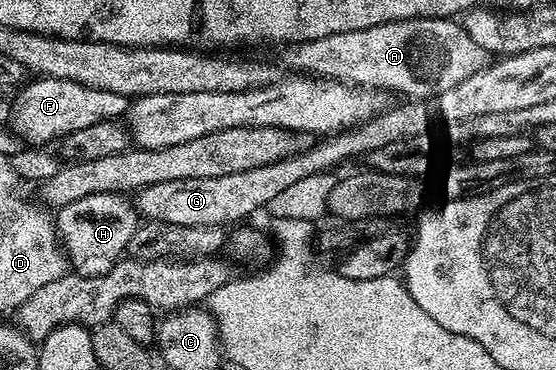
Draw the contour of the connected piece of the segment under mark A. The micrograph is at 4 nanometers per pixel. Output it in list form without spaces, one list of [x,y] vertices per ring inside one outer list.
[[[410,17],[400,21],[386,21],[380,25],[365,27],[361,31],[345,31],[288,45],[282,53],[282,68],[292,74],[312,75],[319,79],[340,81],[342,85],[386,91],[388,94],[404,93],[402,96],[407,99],[439,97],[445,91],[449,91],[449,87],[457,87],[457,83],[469,79],[469,75],[481,71],[489,64],[489,54],[486,50],[473,41],[469,31],[465,31],[458,20],[449,17]]]

